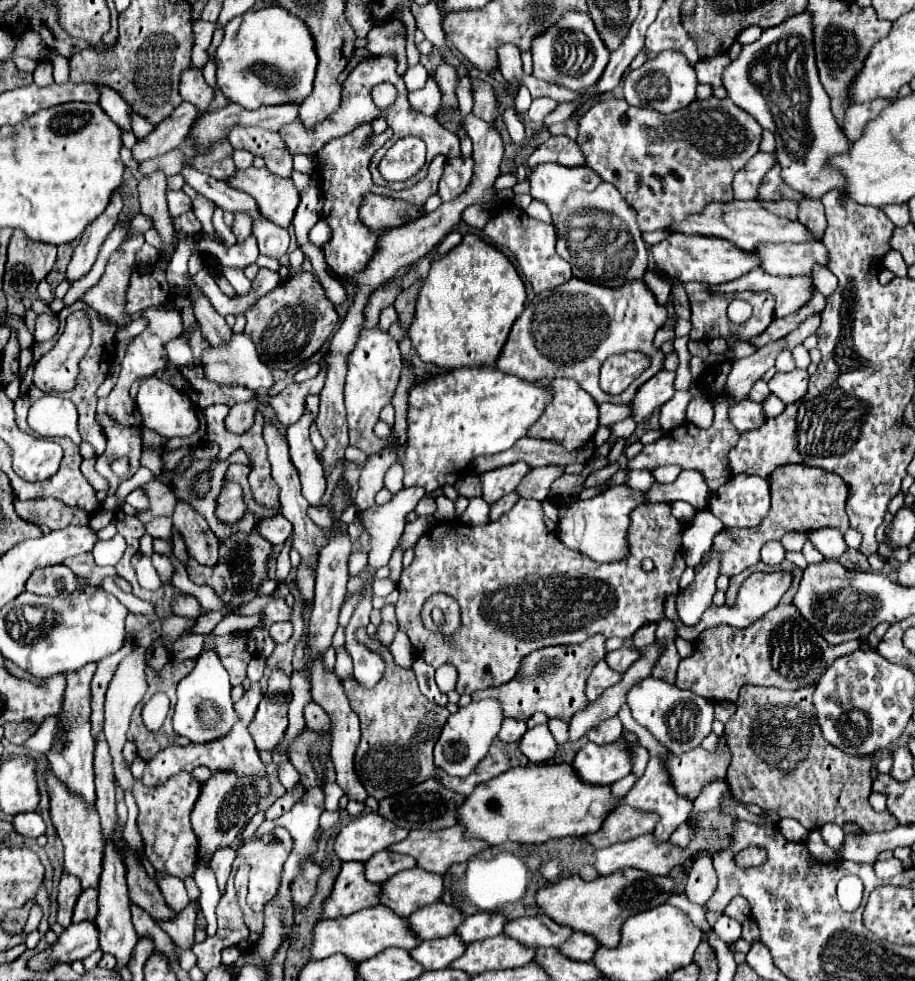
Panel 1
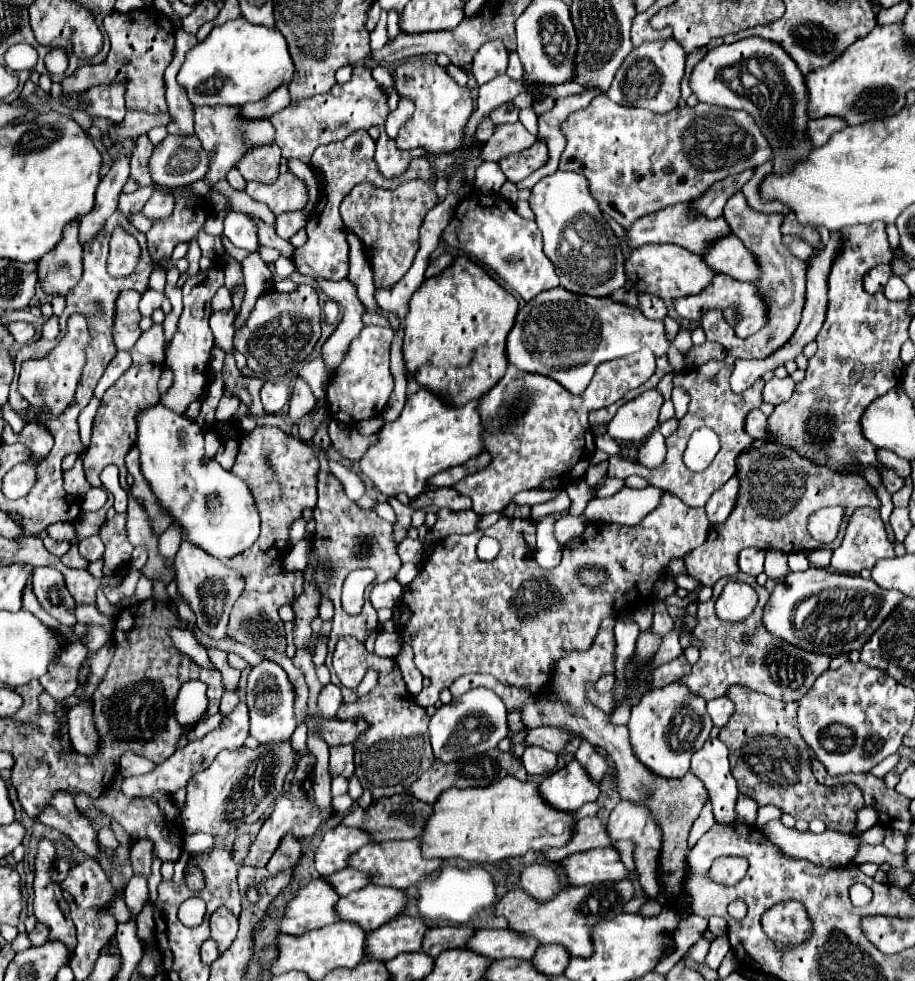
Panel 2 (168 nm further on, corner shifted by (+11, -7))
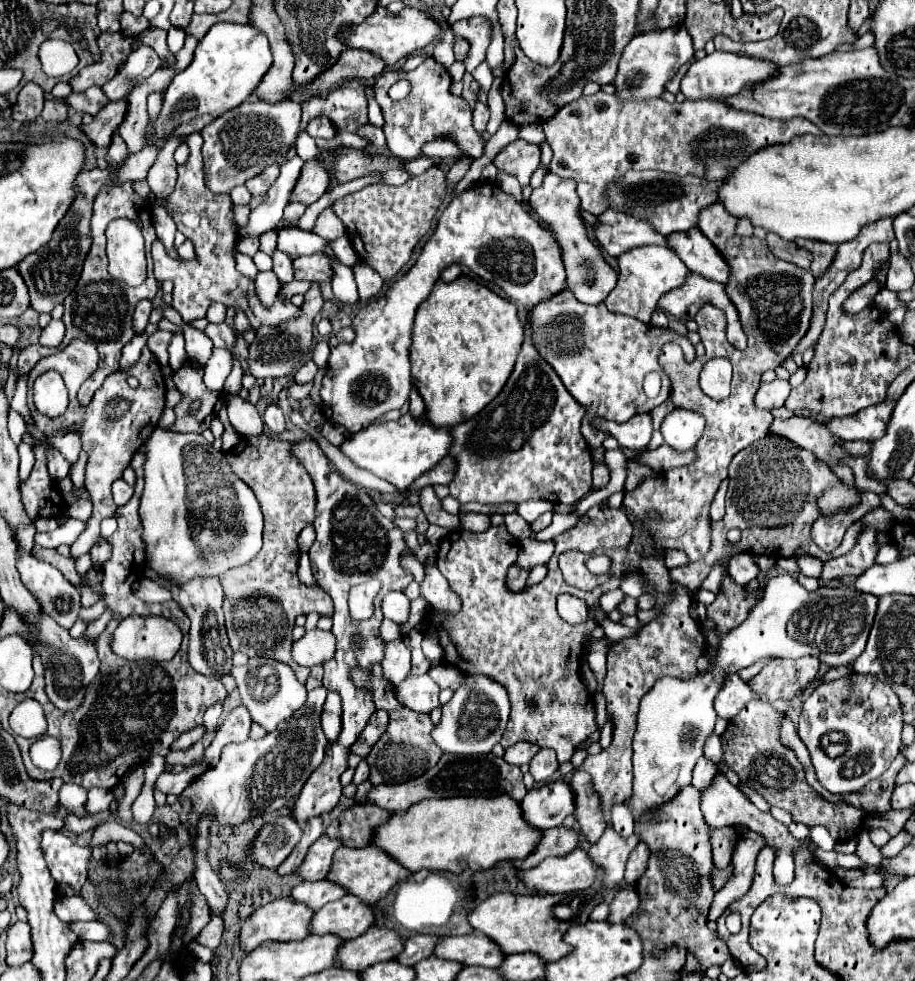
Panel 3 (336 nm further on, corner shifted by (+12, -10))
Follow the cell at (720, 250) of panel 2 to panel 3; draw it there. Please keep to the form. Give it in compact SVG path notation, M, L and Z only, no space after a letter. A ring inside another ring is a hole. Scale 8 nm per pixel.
M698 229L670 233L666 235L666 241L692 273L718 283L726 283L726 275L730 275L730 271L726 271L722 255L718 255L718 251L710 247L710 241Z

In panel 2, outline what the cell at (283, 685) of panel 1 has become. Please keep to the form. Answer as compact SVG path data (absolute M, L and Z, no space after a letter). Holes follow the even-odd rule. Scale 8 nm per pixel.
M267 660L259 666L253 666L253 670L249 674L249 684L247 684L247 706L249 706L249 716L251 716L249 736L253 736L259 744L289 740L293 730L297 728L295 718L293 718L291 684L287 680L285 670L271 660Z

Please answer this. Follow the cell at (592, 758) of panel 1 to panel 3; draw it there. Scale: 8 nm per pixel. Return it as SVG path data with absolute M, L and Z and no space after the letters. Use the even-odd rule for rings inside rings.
M564 781L548 783L528 791L520 801L520 809L524 821L540 831L560 827L562 821L574 813L574 793Z

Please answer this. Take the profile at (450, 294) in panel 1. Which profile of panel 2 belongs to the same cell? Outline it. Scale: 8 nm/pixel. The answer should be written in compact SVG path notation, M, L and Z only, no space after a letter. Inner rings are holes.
M457 256L453 264L441 274L427 278L409 302L403 338L403 358L407 372L413 374L423 388L445 394L453 404L467 404L469 400L487 394L507 370L505 338L513 328L515 314L515 296L511 296L503 286L499 286L481 266L477 266L465 256Z

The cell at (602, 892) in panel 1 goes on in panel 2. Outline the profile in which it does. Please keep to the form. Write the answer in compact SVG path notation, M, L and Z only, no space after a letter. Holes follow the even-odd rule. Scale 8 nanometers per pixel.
M629 880L569 886L547 902L537 902L523 890L511 890L495 906L495 914L505 916L509 920L509 928L517 932L531 934L543 944L563 944L571 952L571 956L587 958L593 954L593 942L591 942L593 928L603 920L611 920L619 916L623 912L625 902L633 898L635 898L635 890Z

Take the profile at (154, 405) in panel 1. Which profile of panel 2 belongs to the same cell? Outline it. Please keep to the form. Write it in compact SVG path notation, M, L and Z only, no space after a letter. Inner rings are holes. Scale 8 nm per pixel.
M161 402L145 408L137 414L137 448L141 450L143 476L149 480L151 490L163 504L163 508L173 516L173 520L181 522L181 528L187 534L185 540L197 544L215 558L233 558L235 554L241 554L255 544L255 540L259 538L259 514L253 496L243 480L223 470L217 462L203 464L203 430L197 422L179 416L177 412L165 408Z

